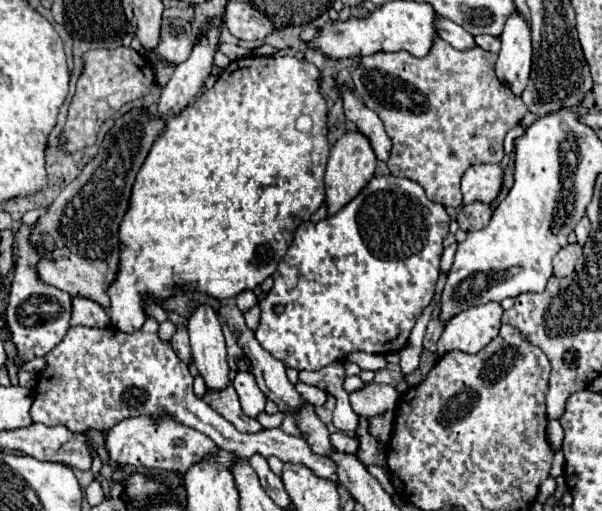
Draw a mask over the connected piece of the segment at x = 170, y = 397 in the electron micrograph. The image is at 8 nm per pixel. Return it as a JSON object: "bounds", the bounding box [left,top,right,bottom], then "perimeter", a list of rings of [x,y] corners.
{"bounds":[30,318,336,480],"perimeter":[[[148,318],[138,332],[126,334],[116,328],[86,328],[74,326],[64,340],[46,354],[48,366],[38,374],[34,388],[34,404],[30,416],[46,426],[68,426],[72,432],[100,430],[106,432],[118,422],[132,416],[170,416],[208,438],[220,448],[234,452],[240,458],[262,454],[276,456],[282,462],[304,464],[320,478],[336,480],[336,466],[330,458],[316,456],[300,436],[288,436],[278,428],[260,430],[256,434],[238,432],[228,420],[214,412],[192,390],[192,374],[176,356],[170,342],[158,338],[158,322]]]}

